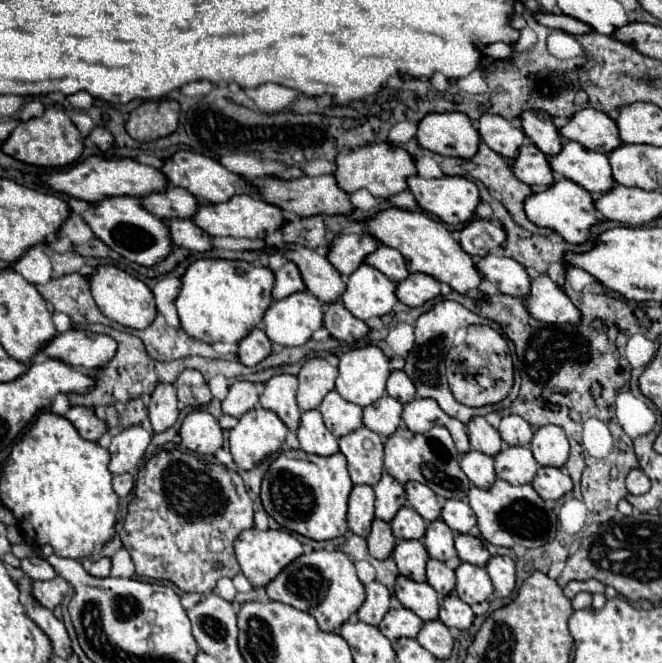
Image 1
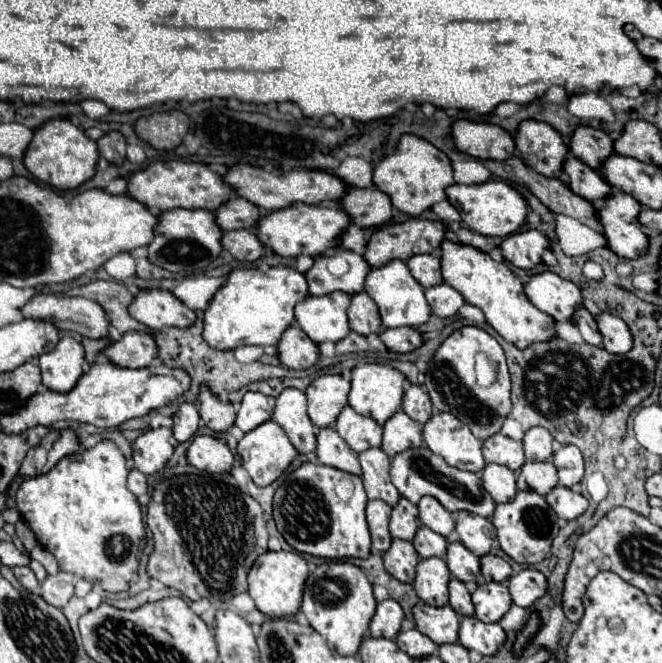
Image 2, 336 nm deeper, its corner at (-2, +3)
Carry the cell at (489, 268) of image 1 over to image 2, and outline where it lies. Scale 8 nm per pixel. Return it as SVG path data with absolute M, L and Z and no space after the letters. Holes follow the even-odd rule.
M542 271L524 283L524 293L532 305L548 313L556 321L570 321L578 305L582 305L580 289L552 271Z

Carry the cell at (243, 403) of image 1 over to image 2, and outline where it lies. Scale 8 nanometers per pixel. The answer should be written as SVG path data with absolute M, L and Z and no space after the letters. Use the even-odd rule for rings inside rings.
M248 391L244 397L242 397L242 403L240 403L240 409L236 413L236 425L248 433L252 431L254 427L258 427L260 423L268 421L272 417L272 407L270 401L266 395L262 393L254 393L254 391Z

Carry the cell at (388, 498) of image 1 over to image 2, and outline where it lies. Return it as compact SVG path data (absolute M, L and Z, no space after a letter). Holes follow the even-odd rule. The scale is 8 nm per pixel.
M400 497L400 501L392 507L392 513L390 513L390 533L392 533L392 537L412 541L418 527L420 527L418 507L414 503L410 503L408 499Z

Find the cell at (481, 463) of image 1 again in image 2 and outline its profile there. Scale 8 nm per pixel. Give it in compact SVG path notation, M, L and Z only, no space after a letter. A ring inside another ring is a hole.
M488 463L482 469L482 487L492 495L496 503L510 501L518 489L514 489L514 471L504 465Z

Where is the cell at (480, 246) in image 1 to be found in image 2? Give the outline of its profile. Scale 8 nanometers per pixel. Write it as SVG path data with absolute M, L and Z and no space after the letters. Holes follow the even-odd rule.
M536 229L518 231L504 237L500 249L504 259L512 265L520 269L532 269L542 261L542 251L548 249L548 239Z

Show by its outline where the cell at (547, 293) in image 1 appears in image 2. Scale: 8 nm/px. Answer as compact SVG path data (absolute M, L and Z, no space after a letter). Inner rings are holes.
M602 311L594 319L598 323L598 331L602 335L602 343L604 343L606 351L610 351L610 353L626 353L630 349L630 345L632 345L630 331L628 331L626 323L620 317Z

